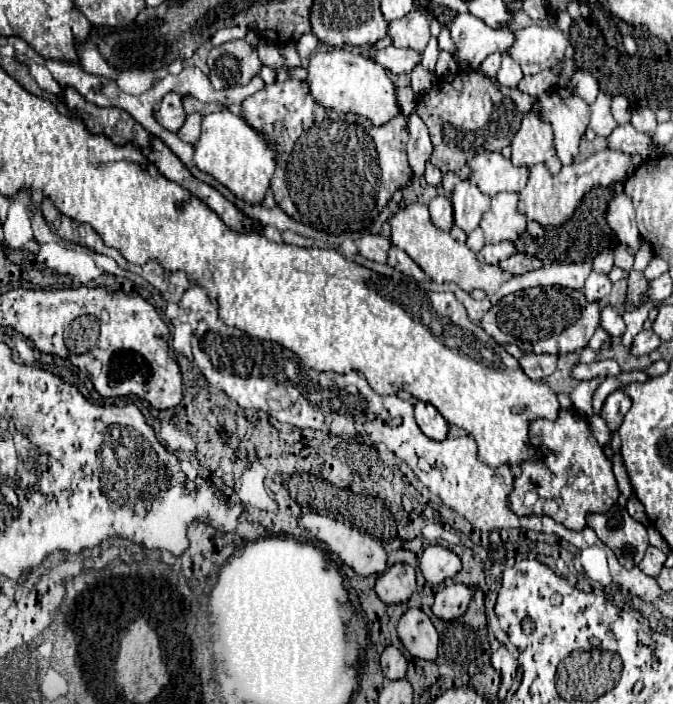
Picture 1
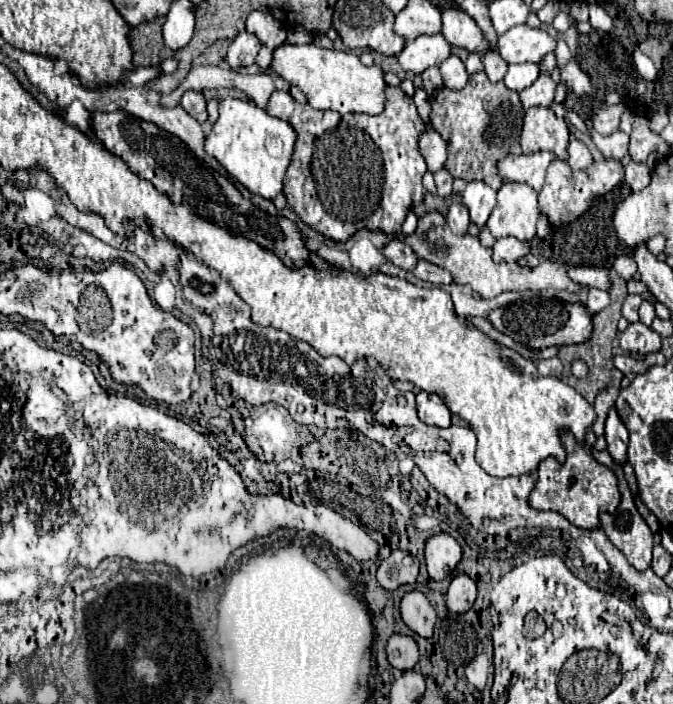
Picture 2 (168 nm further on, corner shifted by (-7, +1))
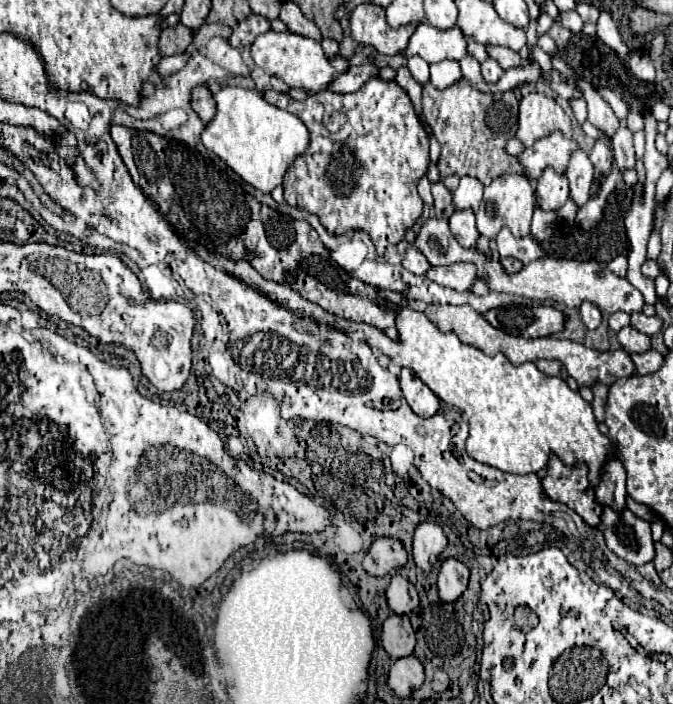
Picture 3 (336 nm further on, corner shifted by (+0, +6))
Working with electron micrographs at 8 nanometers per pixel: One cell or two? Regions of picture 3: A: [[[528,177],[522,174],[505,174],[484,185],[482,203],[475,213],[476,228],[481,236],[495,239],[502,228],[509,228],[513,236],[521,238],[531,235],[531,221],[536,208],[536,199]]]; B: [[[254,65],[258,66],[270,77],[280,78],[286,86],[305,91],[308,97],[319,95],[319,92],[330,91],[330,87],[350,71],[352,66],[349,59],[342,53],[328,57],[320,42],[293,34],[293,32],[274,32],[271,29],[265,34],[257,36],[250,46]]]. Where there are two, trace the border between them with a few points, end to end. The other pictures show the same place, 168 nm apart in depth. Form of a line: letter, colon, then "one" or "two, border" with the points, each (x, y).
A: one
B: one

